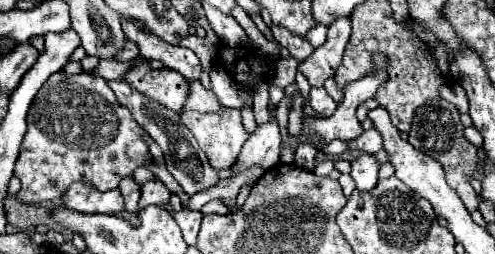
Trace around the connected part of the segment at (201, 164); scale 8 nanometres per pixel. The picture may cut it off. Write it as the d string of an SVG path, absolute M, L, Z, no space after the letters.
M107 81L107 85L111 87L111 91L115 93L117 101L121 105L125 105L133 119L153 137L153 141L161 147L163 151L163 157L165 157L165 163L167 163L167 169L169 173L177 179L177 183L183 187L183 191L187 195L195 195L203 189L209 189L213 187L219 177L217 177L217 171L213 167L209 167L207 163L207 157L203 155L203 151L199 151L199 145L195 143L195 137L191 135L191 131L187 131L187 127L183 127L183 123L179 121L179 113L163 107L161 103L149 99L147 95L131 89L125 81Z

